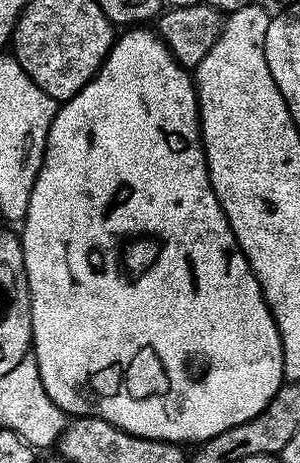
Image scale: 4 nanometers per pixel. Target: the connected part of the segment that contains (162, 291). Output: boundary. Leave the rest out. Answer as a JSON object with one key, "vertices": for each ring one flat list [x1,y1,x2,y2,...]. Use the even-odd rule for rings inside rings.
{"vertices":[[134,26,129,30,123,31,126,33,123,36,121,33,115,39,114,44,110,47,110,52,106,56,106,61,100,66,100,70,96,75,71,100,65,101,59,107,58,113,54,116,52,126,48,130,44,158,42,159,36,182,32,186,32,198,28,202,26,218,21,225,21,228,23,228,22,232,20,231,20,239,22,241,26,277,28,278,28,290,30,291,30,305,32,306,32,334,34,335,32,355,34,355,38,363,40,382,44,382,44,390,48,390,48,398,52,398,52,402,56,402,56,406,60,406,60,410,71,417,99,416,112,426,116,426,128,434,136,434,140,438,167,440,173,444,186,446,189,445,189,440,201,442,220,434,224,430,228,430,232,426,236,426,240,422,248,422,256,414,260,414,260,410,264,410,264,406,268,406,268,402,272,402,272,398,284,383,282,375,282,343,280,342,280,330,272,318,270,308,266,304,260,282,256,278,248,258,244,258,244,254,232,234,228,218,222,209,222,203,218,200,218,194,212,190,212,182,208,178,206,151,202,149,202,127,198,121,198,95,194,89,194,77,187,69,176,62,176,58,170,53,165,42,160,39,157,31,150,29,149,32,148,29,149,27,146,26]]}

